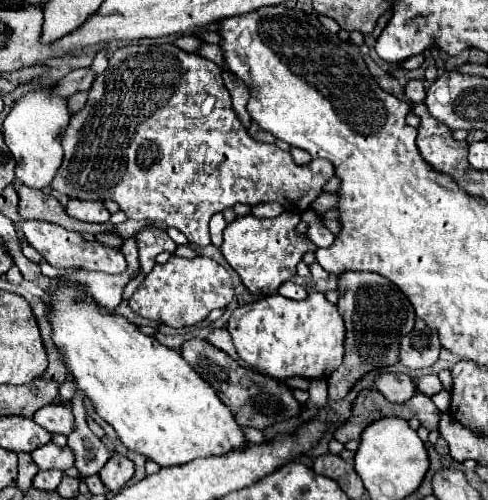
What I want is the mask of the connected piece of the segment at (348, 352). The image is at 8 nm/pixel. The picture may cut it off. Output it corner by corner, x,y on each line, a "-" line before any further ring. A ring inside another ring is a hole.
347,271
339,277
339,303
337,309
345,321
347,327
347,339
345,339
345,361
333,377
327,381
329,399
345,399
347,393
353,389
353,385
369,371
391,367
399,363
399,343
401,335
407,335
413,331
415,325
415,309
409,303
409,299
401,293
397,285
387,281
385,277
377,273
355,273

